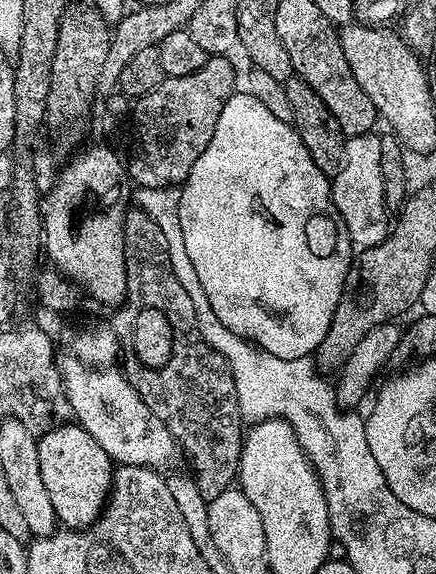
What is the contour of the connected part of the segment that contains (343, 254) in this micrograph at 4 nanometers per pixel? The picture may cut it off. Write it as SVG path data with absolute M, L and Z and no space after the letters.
M243 91L233 93L226 107L222 107L222 115L218 115L218 127L214 127L214 135L210 135L206 151L198 155L198 163L194 163L180 189L178 219L182 227L182 243L186 243L186 255L190 255L190 263L194 263L194 271L198 274L198 283L220 322L234 331L234 335L270 351L270 355L278 355L278 359L311 358L322 339L326 339L330 319L334 319L334 307L338 307L338 299L342 299L346 275L354 265L354 246L346 231L346 223L342 223L342 215L336 213L329 174L318 171L318 163L310 159L310 151L306 151L295 128L287 121L274 119L273 113L266 111L266 107L262 107L254 95Z

